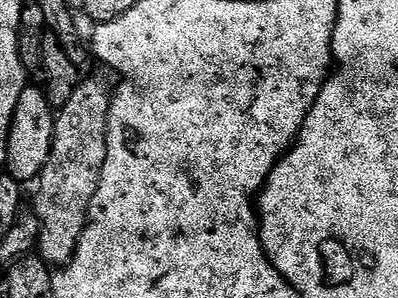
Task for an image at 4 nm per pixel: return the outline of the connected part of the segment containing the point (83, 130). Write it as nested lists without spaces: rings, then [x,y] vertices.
[[[80,79],[73,98],[58,109],[53,146],[45,170],[41,170],[35,188],[33,211],[39,219],[37,255],[49,266],[66,266],[77,250],[77,242],[87,225],[87,215],[107,157],[107,123],[112,93],[99,80]]]

